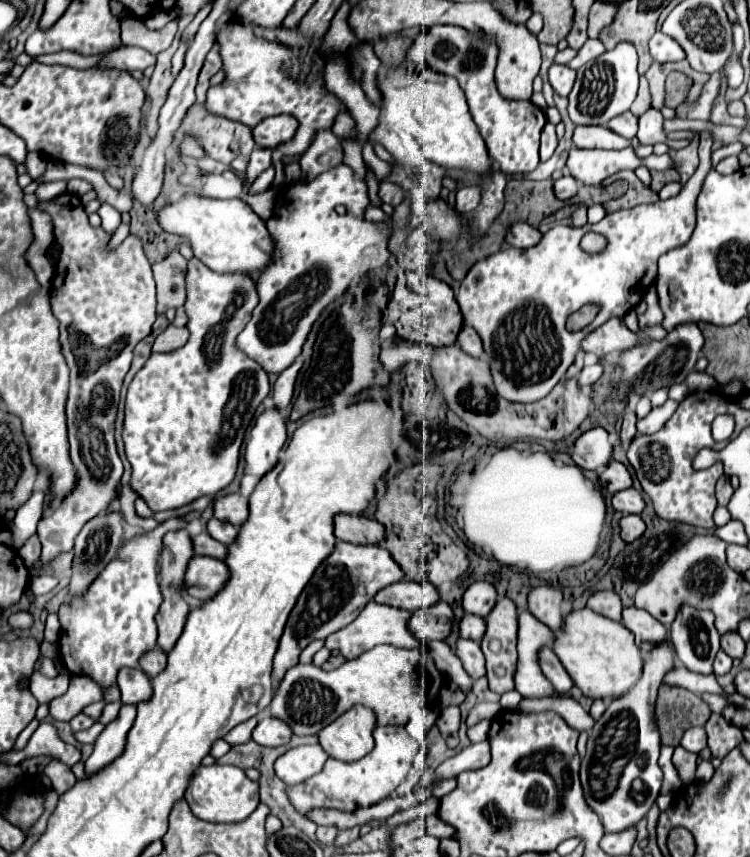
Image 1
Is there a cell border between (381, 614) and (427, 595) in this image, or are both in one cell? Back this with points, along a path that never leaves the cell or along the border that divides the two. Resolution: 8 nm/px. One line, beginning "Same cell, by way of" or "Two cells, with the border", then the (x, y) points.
Two cells, with the border (373, 600), (375, 603), (380, 603), (383, 605), (396, 607), (397, 609), (404, 609), (405, 611), (412, 612)

